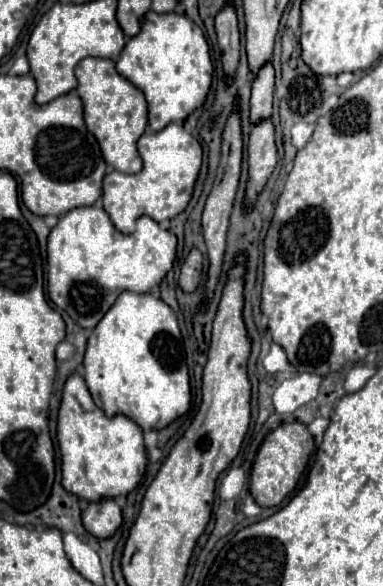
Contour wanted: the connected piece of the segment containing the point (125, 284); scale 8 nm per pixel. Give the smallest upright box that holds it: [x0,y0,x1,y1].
[48,206,178,330]

